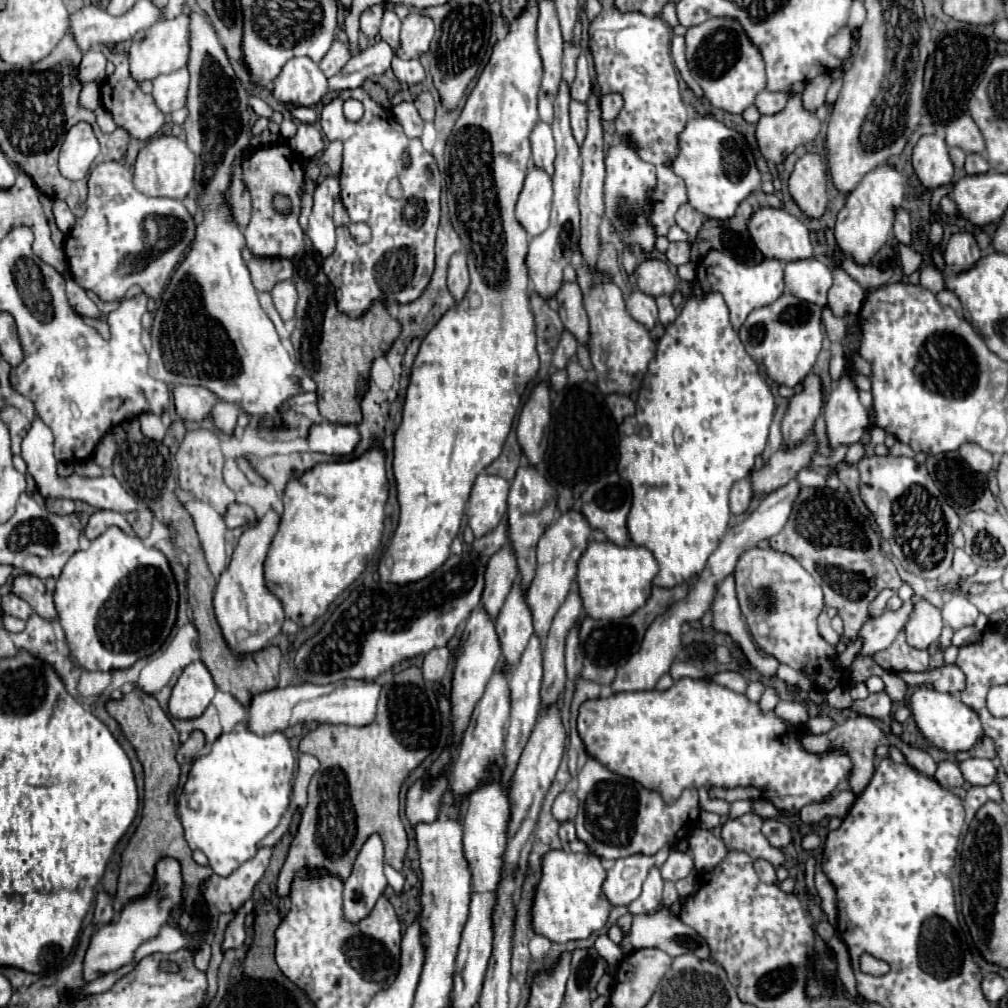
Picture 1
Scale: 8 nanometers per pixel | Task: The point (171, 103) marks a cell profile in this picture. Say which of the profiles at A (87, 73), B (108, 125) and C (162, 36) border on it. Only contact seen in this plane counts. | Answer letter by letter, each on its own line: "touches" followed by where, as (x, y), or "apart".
A: apart
B: apart
C: touches (168, 72)

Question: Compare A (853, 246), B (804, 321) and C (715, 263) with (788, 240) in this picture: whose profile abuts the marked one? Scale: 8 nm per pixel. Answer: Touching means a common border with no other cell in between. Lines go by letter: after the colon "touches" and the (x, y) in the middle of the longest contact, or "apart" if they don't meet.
A: apart
B: apart
C: touches (775, 258)

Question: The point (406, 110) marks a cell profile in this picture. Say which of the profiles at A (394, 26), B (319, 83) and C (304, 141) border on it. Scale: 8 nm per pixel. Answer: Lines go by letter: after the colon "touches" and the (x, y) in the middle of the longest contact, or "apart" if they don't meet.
A: apart
B: apart
C: apart

